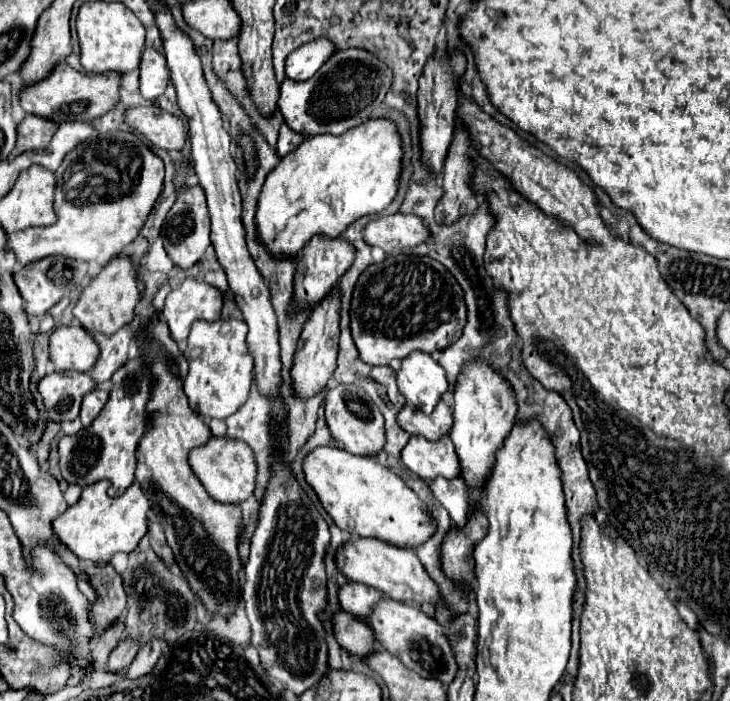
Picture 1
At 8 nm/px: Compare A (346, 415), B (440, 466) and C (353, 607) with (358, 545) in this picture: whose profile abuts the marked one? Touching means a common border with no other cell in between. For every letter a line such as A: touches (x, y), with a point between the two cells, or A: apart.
A: apart
B: apart
C: touches (368, 585)

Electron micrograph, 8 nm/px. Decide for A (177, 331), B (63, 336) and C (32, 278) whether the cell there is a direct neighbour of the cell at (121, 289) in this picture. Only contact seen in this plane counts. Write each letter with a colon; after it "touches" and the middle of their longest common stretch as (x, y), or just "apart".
A: apart
B: touches (83, 327)
C: touches (84, 283)

